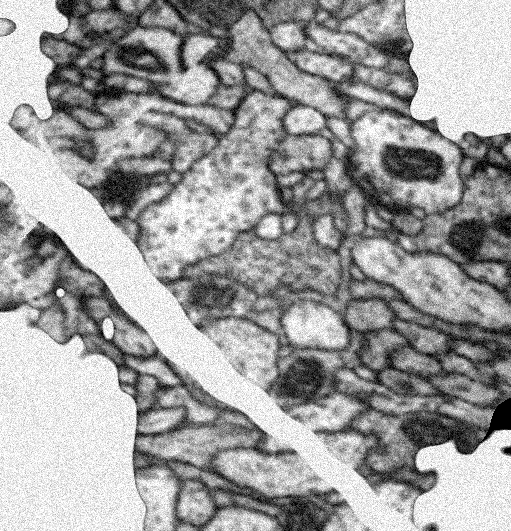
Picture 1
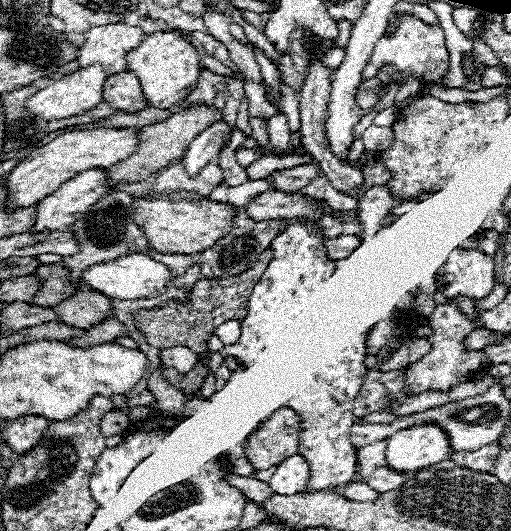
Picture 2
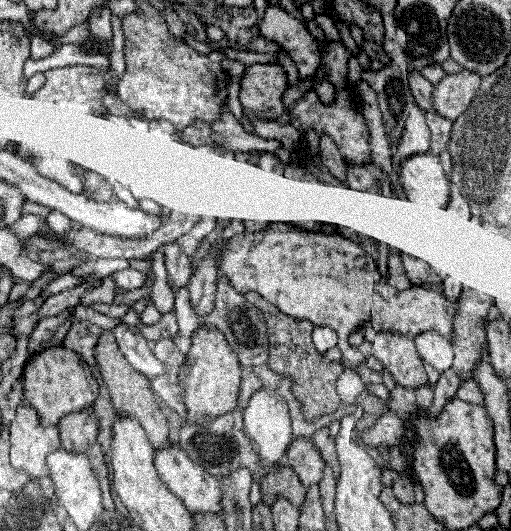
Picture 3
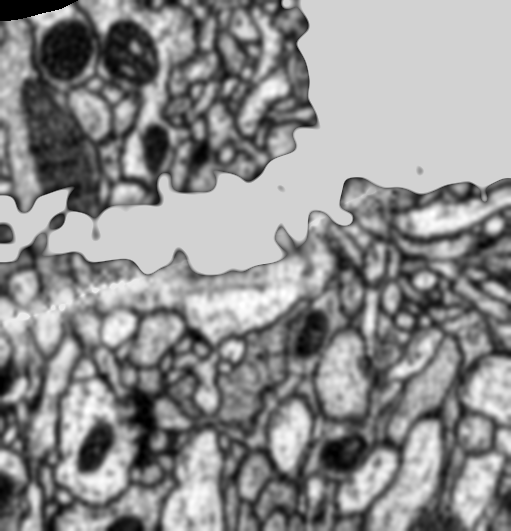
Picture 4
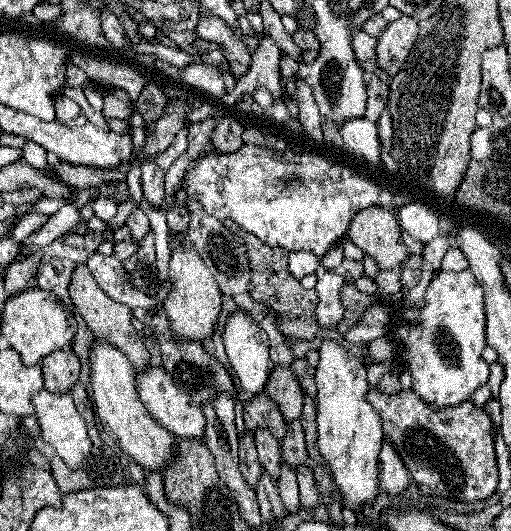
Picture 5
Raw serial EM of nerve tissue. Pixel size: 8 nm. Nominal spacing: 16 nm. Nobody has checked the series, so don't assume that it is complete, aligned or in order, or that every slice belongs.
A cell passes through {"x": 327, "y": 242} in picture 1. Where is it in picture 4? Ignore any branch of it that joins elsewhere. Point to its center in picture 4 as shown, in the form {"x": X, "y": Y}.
{"x": 233, "y": 291}

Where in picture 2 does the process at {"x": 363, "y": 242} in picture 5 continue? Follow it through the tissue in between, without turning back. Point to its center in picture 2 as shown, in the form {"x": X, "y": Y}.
{"x": 277, "y": 439}

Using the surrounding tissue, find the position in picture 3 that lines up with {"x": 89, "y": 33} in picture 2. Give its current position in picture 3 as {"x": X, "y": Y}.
{"x": 15, "y": 463}

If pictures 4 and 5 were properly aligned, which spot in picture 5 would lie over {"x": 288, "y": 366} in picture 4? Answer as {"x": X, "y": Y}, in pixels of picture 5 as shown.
{"x": 246, "y": 286}

